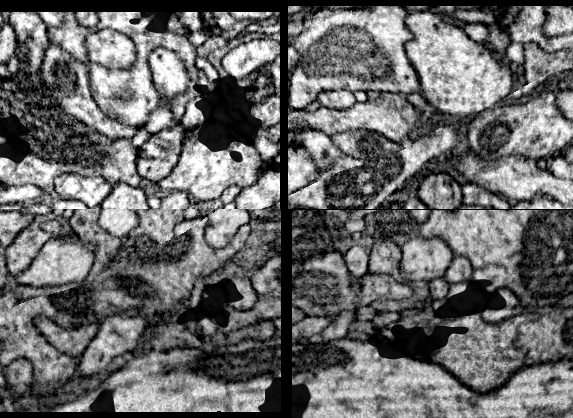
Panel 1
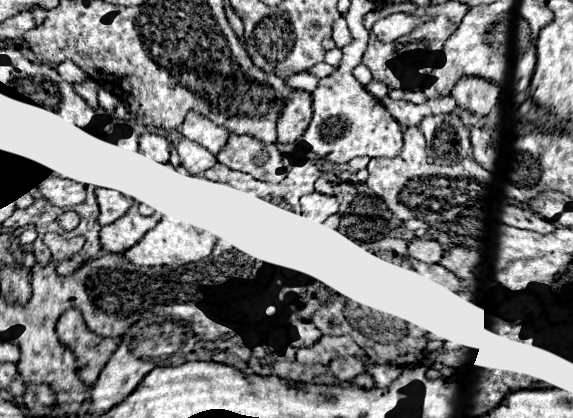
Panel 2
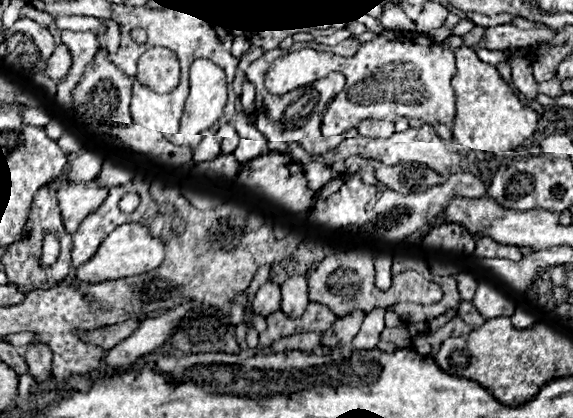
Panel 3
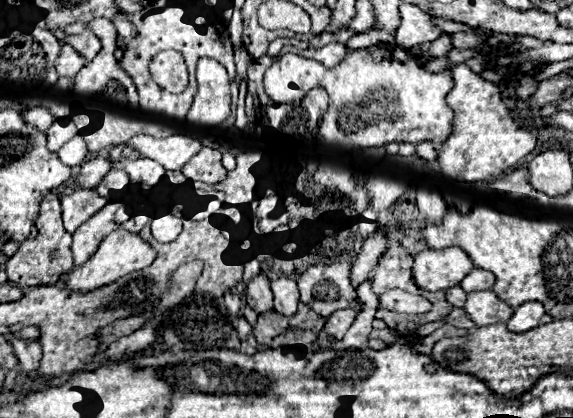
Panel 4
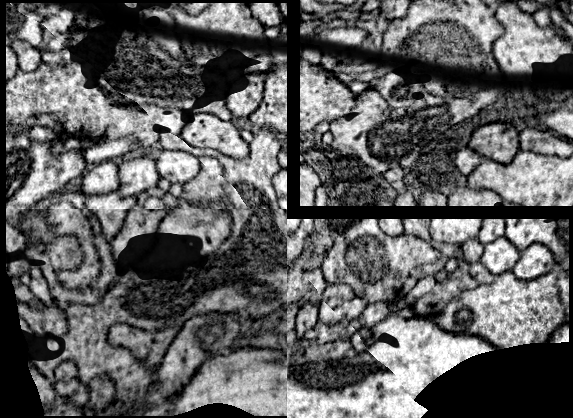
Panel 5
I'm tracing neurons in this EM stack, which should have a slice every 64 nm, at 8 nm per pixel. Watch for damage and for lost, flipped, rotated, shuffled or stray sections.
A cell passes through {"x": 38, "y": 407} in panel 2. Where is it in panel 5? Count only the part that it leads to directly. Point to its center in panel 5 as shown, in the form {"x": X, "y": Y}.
{"x": 103, "y": 393}

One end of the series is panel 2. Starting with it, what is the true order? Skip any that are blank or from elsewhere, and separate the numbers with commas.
2, 5, 1, 3, 4

